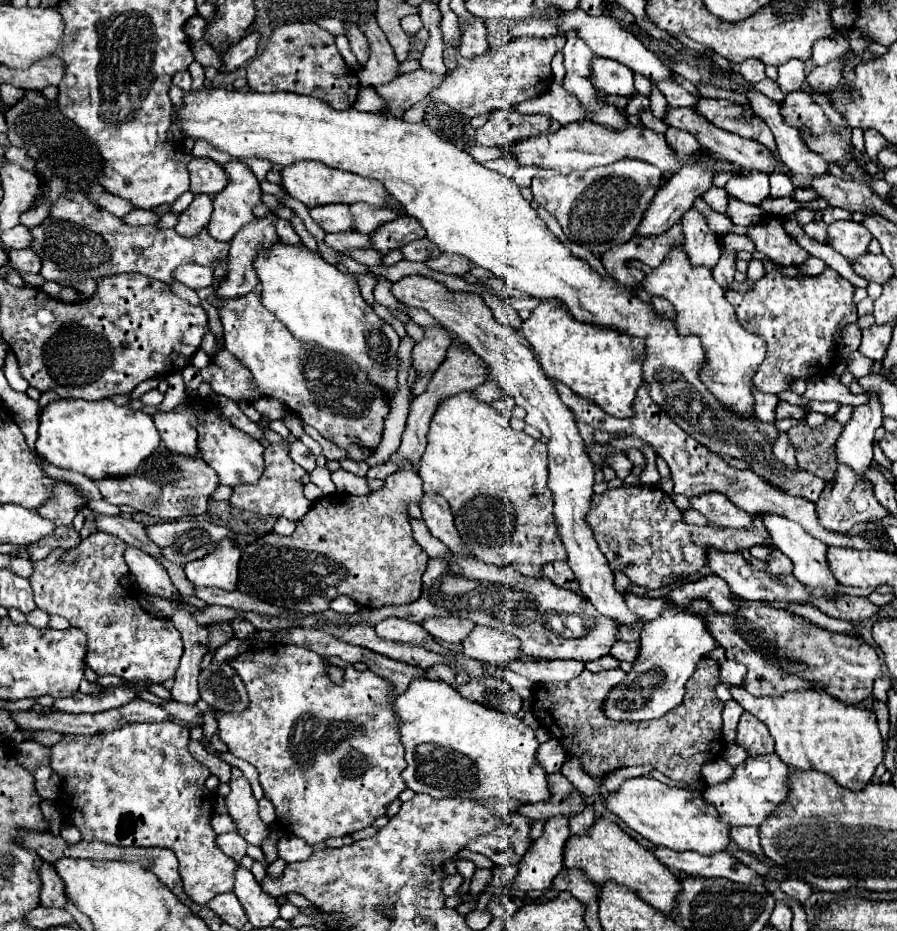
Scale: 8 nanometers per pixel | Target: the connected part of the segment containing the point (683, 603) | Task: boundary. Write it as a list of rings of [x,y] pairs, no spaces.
[[[714,574],[704,576],[696,582],[686,582],[686,584],[672,588],[666,594],[666,608],[662,610],[662,614],[656,620],[650,620],[644,624],[642,634],[640,634],[640,656],[634,662],[636,674],[660,670],[664,680],[656,688],[648,690],[648,696],[644,696],[644,686],[634,686],[636,680],[626,680],[628,686],[618,686],[618,688],[622,688],[622,692],[610,692],[608,698],[604,700],[604,710],[606,710],[608,718],[636,720],[636,722],[662,718],[668,710],[676,708],[682,702],[684,684],[694,674],[698,662],[718,646],[716,638],[708,632],[706,620],[698,612],[690,610],[690,606],[700,600],[704,600],[716,612],[736,614],[740,610],[740,598],[736,594],[732,594],[728,584],[720,576],[714,576]]]

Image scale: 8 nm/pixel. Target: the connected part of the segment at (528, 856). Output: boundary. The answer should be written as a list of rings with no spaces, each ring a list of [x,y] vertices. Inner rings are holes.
[[[550,818],[544,834],[536,838],[518,864],[512,890],[548,890],[554,876],[562,870],[566,840],[570,838],[568,818]]]

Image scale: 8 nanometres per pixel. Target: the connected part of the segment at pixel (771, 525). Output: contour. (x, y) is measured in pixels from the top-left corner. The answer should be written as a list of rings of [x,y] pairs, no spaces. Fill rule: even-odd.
[[[762,514],[764,524],[772,536],[772,544],[784,552],[792,562],[794,562],[794,578],[800,580],[800,584],[804,584],[806,588],[822,588],[824,596],[828,596],[832,600],[832,596],[840,596],[838,592],[838,582],[836,578],[832,578],[832,570],[828,568],[828,546],[820,540],[816,540],[814,536],[810,536],[808,532],[804,532],[804,528],[800,528],[800,524],[788,520],[788,518],[780,518],[776,514]]]

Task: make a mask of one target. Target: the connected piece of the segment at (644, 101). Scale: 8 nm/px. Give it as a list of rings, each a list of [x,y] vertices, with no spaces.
[[[634,92],[630,102],[626,104],[626,116],[638,116],[642,122],[654,122],[654,116],[650,112],[650,100]]]

